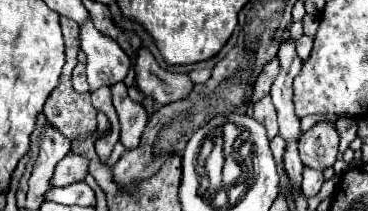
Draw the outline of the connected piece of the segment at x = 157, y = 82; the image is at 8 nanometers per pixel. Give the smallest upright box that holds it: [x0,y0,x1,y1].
[135,48,193,104]

